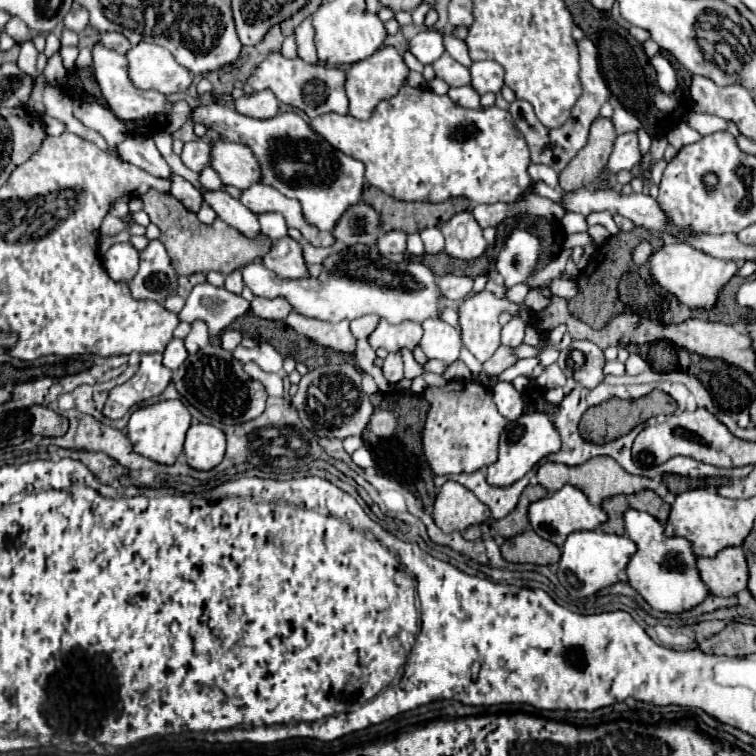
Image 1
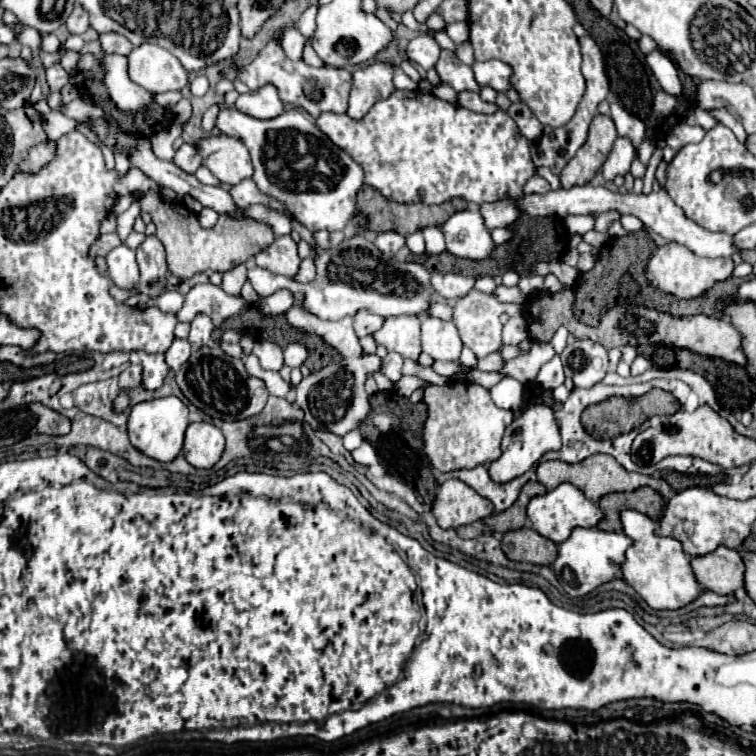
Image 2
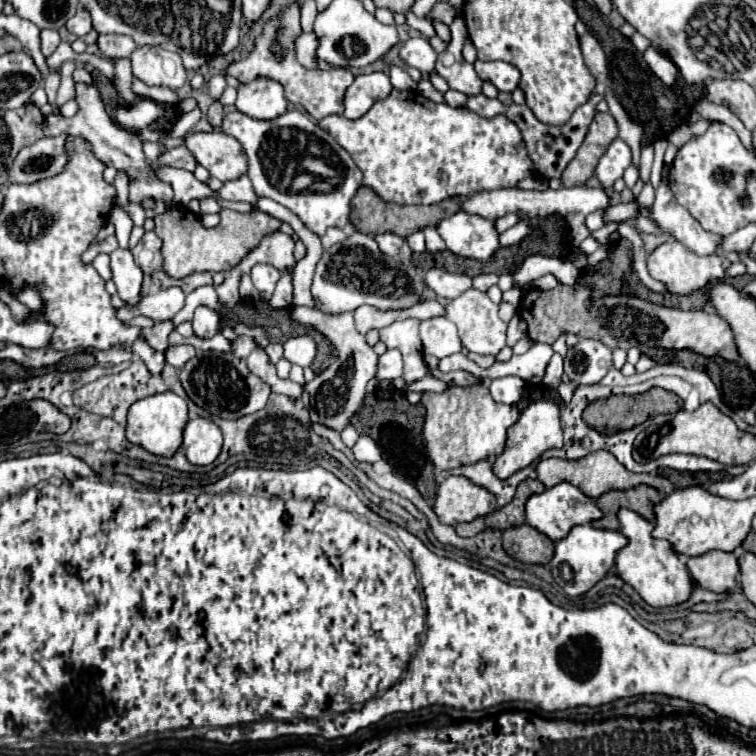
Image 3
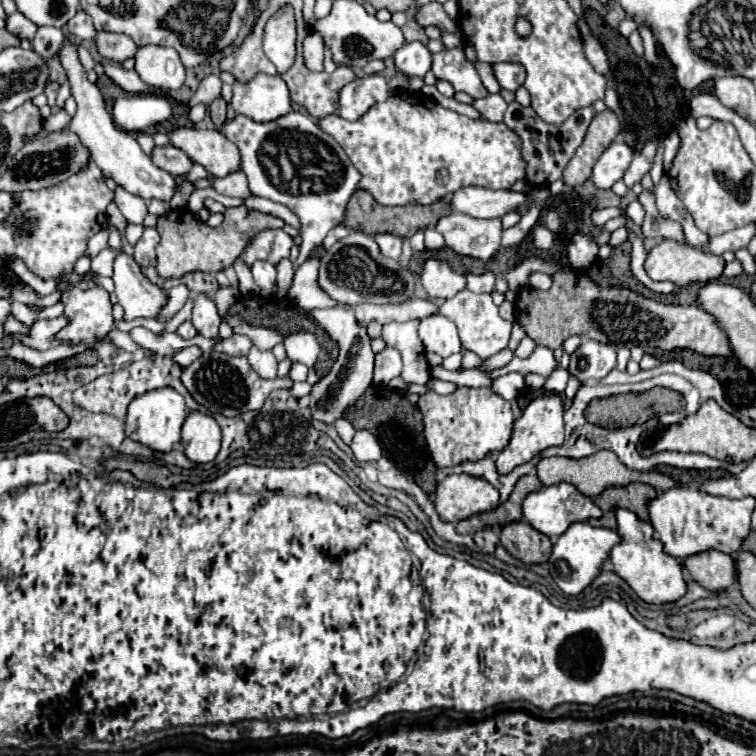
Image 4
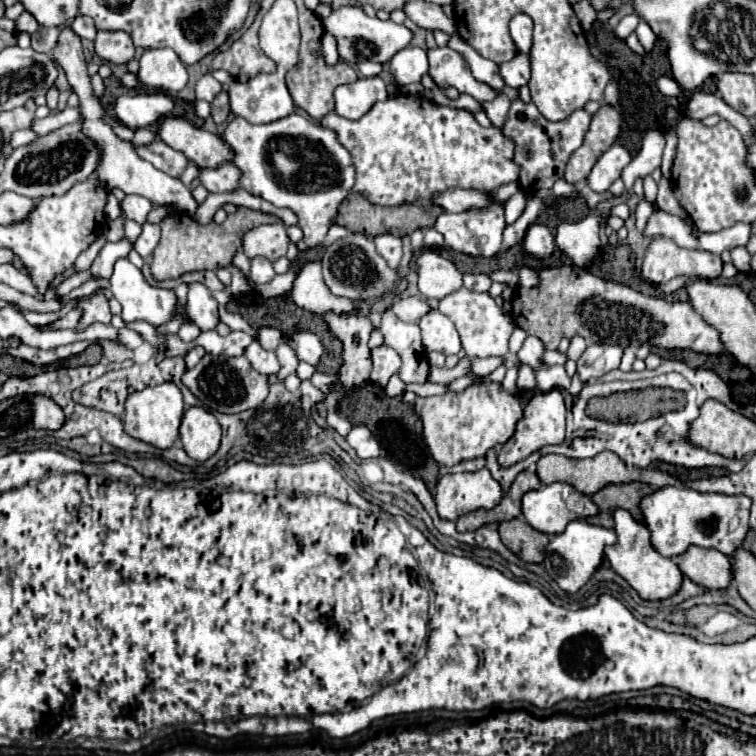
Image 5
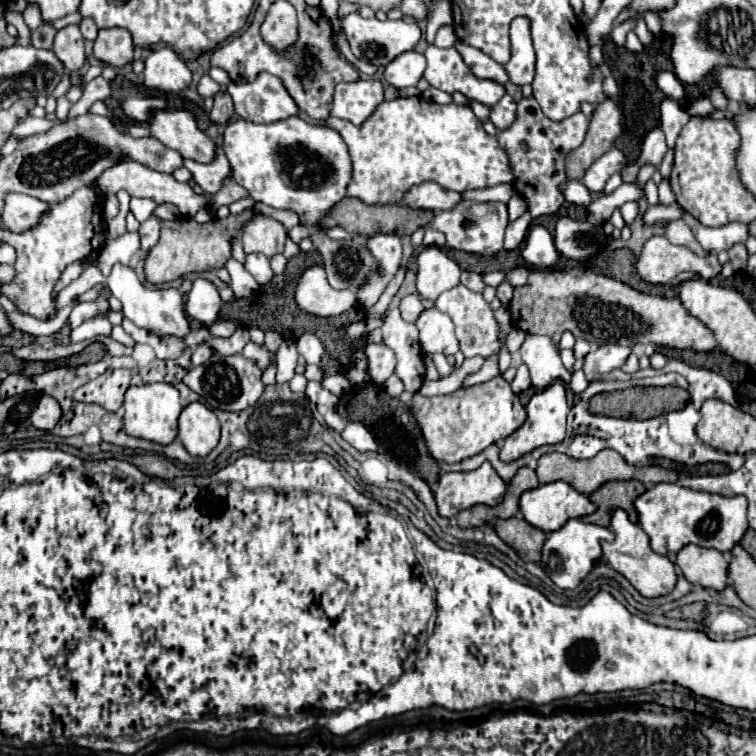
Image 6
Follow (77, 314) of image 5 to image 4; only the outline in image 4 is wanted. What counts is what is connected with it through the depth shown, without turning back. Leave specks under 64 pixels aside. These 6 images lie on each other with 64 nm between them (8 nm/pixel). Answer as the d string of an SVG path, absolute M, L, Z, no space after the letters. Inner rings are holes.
M66 316L54 318L54 320L40 320L32 324L32 332L28 336L14 336L14 340L36 348L36 350L46 350L52 344L52 338L66 326Z

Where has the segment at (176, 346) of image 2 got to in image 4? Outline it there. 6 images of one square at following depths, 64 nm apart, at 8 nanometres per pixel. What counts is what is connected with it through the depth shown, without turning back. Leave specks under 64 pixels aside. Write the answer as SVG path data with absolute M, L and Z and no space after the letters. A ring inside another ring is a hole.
M190 346L190 348L180 350L180 352L174 356L174 360L176 360L182 368L186 368L186 366L190 366L198 356L202 356L202 350L200 350L198 346Z

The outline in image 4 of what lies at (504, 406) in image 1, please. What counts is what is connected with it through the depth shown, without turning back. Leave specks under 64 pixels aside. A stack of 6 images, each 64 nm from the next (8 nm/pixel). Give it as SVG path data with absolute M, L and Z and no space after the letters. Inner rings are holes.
M518 372L504 374L504 376L496 378L494 384L492 384L492 390L496 394L500 394L502 398L506 398L506 400L514 400L520 394L522 388L524 388L524 378Z

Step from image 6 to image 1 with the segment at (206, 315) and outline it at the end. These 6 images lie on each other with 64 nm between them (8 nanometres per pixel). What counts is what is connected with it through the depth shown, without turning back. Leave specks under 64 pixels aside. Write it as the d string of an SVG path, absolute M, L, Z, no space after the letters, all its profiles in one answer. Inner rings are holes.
M196 320L192 324L192 330L190 334L186 336L186 348L190 354L198 352L198 348L204 348L208 342L210 342L210 336L208 336L208 324L204 320Z

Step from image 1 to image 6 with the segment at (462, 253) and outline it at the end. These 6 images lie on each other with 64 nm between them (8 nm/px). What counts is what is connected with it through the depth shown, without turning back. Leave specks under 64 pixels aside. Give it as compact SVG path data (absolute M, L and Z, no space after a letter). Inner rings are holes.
M462 200L450 210L442 210L434 214L430 222L432 230L440 230L446 234L446 244L454 250L466 250L472 254L490 256L502 250L504 230L508 224L508 208L502 202L470 202Z

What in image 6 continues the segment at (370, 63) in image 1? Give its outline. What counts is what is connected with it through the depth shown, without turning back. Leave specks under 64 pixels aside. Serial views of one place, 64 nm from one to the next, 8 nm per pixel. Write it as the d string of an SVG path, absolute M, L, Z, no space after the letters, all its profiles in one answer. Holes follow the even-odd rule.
M358 80L352 84L338 84L330 114L358 126L382 102L384 88L382 82L378 80Z

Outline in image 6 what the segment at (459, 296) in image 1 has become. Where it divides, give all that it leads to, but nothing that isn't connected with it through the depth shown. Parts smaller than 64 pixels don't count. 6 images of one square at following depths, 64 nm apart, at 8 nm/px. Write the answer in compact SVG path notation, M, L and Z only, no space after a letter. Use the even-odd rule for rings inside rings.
M426 248L418 256L416 288L422 298L436 300L442 292L460 284L460 266L440 248Z

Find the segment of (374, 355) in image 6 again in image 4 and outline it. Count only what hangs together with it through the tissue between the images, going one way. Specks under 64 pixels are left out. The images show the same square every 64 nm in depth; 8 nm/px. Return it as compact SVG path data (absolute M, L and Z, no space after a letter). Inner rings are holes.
M384 348L376 354L376 366L374 366L374 384L386 386L394 376L400 376L402 370L402 358L400 352L394 348Z

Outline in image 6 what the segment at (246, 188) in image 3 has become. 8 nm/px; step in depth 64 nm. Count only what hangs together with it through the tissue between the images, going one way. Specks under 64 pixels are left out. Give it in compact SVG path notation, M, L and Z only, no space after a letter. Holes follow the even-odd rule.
M216 144L216 156L212 162L202 164L196 160L184 160L184 166L192 172L192 180L208 194L216 194L222 186L222 180L232 174L230 162L226 160L220 144Z

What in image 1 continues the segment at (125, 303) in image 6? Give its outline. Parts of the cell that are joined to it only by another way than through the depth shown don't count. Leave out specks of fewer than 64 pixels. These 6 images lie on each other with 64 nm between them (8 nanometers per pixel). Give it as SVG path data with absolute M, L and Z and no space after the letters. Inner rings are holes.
M130 242L114 244L102 256L102 264L112 280L130 282L138 272L138 250Z

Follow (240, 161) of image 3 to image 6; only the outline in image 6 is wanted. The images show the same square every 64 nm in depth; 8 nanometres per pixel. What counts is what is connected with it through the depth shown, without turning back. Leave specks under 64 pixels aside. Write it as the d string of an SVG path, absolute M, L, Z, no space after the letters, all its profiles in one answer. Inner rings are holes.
M154 110L148 130L152 138L180 152L182 158L196 162L210 162L214 158L214 142L198 128L196 116L188 110Z

